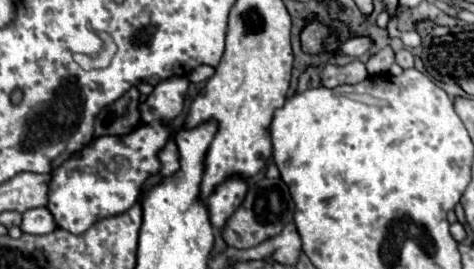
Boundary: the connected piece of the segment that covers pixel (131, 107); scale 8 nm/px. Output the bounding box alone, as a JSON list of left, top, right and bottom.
[95,88,143,136]

